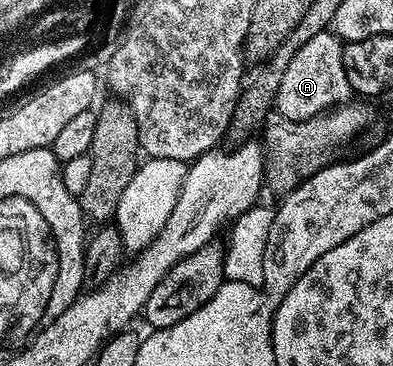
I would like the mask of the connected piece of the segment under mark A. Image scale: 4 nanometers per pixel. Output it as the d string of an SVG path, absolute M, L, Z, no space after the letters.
M326 32L319 36L311 36L307 44L300 47L283 75L275 101L276 113L289 121L309 121L336 107L346 105L355 91L347 80L347 72L343 64L345 51L336 34Z

